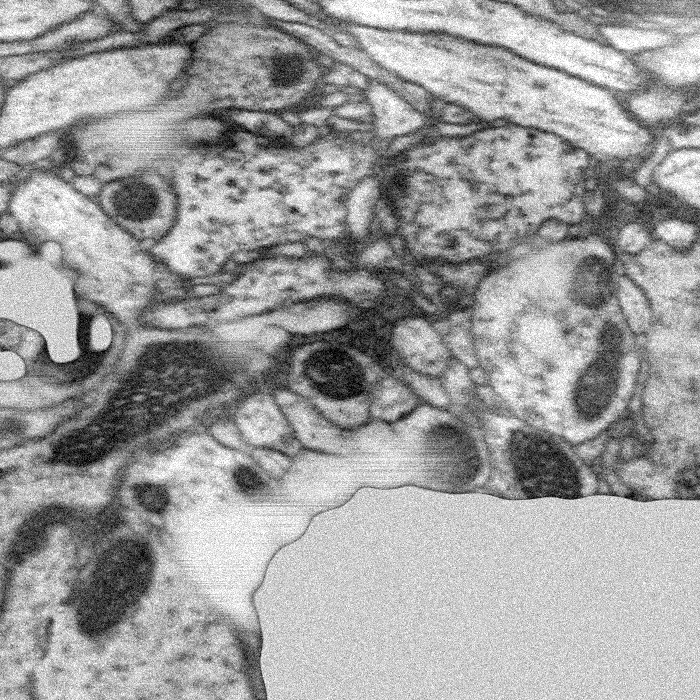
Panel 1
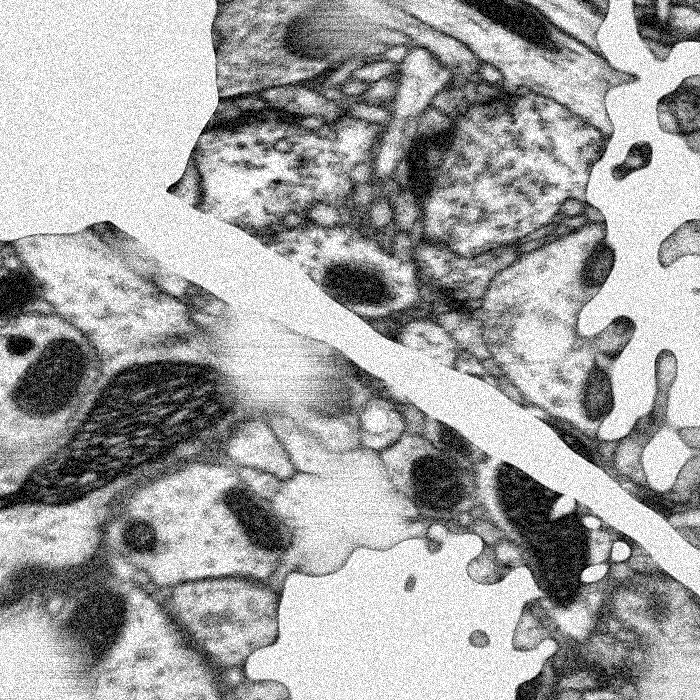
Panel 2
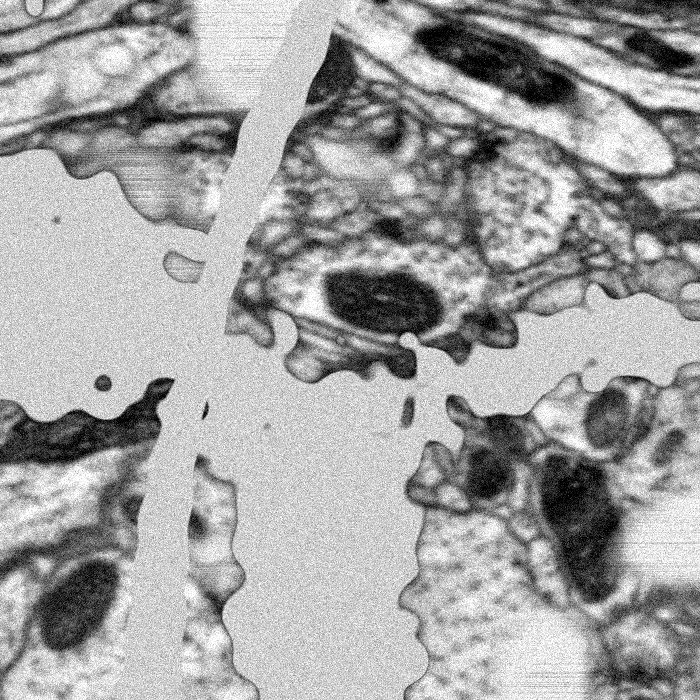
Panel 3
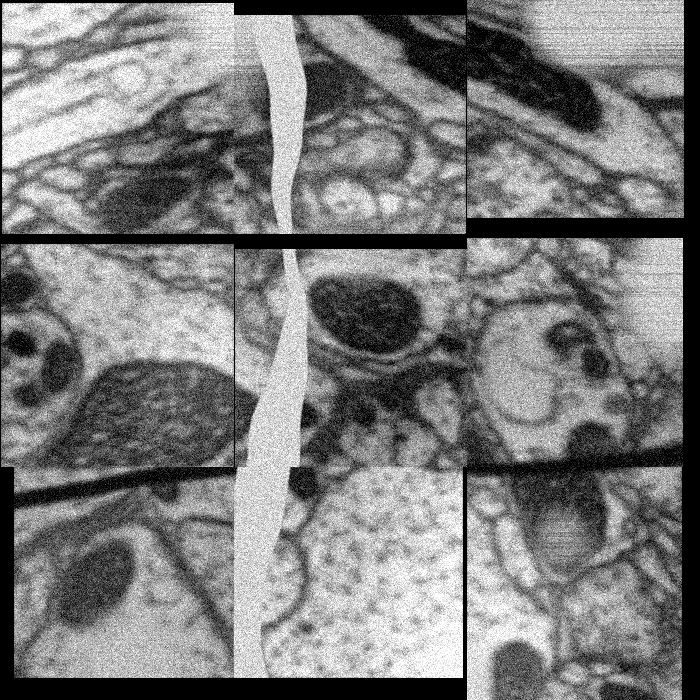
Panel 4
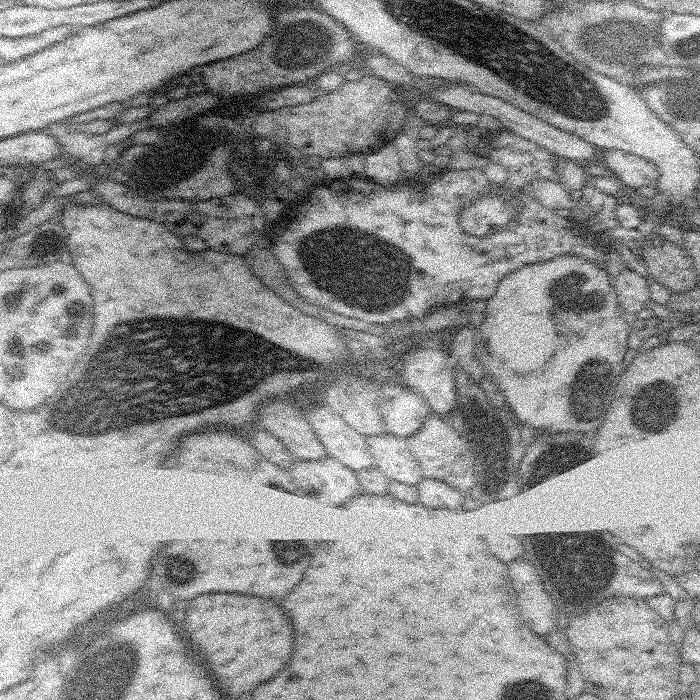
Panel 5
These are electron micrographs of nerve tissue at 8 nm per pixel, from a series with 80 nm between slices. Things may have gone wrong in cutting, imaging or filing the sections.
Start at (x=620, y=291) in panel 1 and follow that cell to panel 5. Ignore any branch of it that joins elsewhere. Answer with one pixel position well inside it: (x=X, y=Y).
(x=632, y=291)

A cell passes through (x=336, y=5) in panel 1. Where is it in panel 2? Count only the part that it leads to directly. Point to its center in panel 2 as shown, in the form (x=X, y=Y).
(x=569, y=13)

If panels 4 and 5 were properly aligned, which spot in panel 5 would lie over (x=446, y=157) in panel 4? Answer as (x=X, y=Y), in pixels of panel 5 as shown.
(x=433, y=113)

